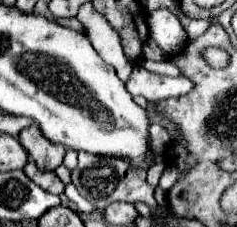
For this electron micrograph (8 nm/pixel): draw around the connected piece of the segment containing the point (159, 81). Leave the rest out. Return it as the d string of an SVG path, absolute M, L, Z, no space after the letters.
M134 67L126 89L136 97L142 95L148 101L162 101L162 99L170 99L170 97L180 97L186 95L188 91L194 89L194 83L188 77L166 77L166 75L158 75L152 73L144 67Z

